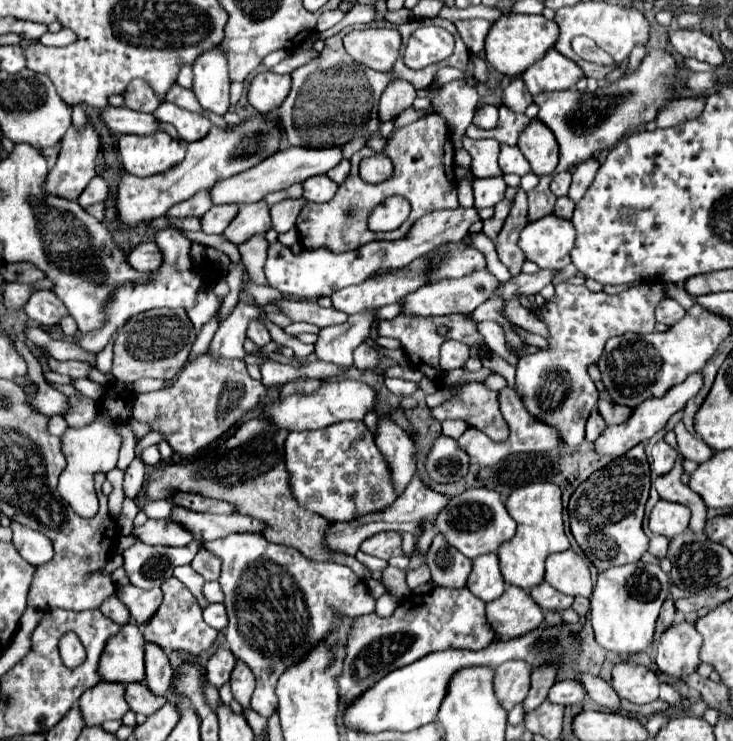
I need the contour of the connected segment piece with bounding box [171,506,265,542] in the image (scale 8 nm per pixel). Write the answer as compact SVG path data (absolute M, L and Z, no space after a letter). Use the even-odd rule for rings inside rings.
M173 506L175 522L181 522L187 530L193 532L193 536L201 542L223 538L225 534L263 534L265 526L263 522L257 522L255 518L243 516L243 514L199 514L191 512L179 506Z

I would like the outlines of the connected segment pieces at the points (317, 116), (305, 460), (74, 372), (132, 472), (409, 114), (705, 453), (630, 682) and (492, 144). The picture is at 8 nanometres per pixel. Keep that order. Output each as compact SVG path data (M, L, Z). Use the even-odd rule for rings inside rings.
M345 28L339 34L327 38L327 48L321 52L321 58L297 68L291 74L291 92L277 110L281 114L289 144L305 148L343 146L361 130L369 130L373 132L373 136L367 138L369 146L371 140L379 136L383 122L377 114L377 106L387 78L383 74L365 74L365 66L351 60L351 56L343 48L343 36L349 32L351 28Z
M337 422L309 432L291 432L285 440L285 462L295 498L331 522L354 520L383 510L397 498L389 470L363 422Z
M49 358L49 368L59 374L67 374L71 378L87 378L89 370L93 368L89 362L57 362Z
M135 458L129 464L129 468L125 470L125 482L123 482L125 498L135 500L139 496L139 492L143 490L143 480L145 480L145 464L143 464L143 460Z
M409 106L407 110L403 110L403 112L397 116L397 120L395 120L395 130L397 130L397 128L401 128L401 126L405 126L405 124L411 124L411 122L415 122L415 120L417 120L417 118L421 118L423 114L433 114L433 112L437 112L437 110L435 110L435 108L417 110L417 108Z
M682 421L675 426L675 434L677 442L679 442L679 452L689 458L689 460L695 460L695 462L705 462L711 458L713 450L703 442L701 436L693 436L685 430L685 426Z
M627 662L615 664L613 668L613 690L619 698L625 698L633 704L649 704L659 700L661 682L645 666L633 666Z
M463 138L463 148L471 154L471 172L475 178L495 178L501 176L501 168L497 164L499 144L495 140L471 140Z

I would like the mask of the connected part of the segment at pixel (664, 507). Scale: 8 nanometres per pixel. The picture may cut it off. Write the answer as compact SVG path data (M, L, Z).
M659 500L649 514L649 530L653 534L673 538L673 536L685 532L687 524L689 524L689 516L691 516L691 512L685 506L673 504L667 500Z

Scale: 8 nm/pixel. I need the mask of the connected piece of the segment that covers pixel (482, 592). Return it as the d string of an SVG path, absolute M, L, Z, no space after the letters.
M483 554L481 558L473 558L473 570L469 574L467 588L483 602L491 602L503 594L505 580L501 578L497 554Z

